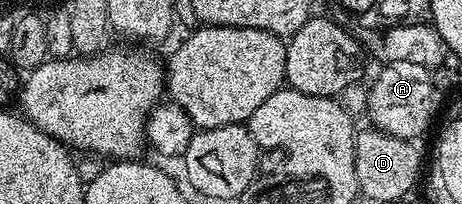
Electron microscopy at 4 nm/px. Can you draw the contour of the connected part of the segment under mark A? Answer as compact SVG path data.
M387 61L384 66L367 90L368 103L365 113L367 117L371 116L370 124L383 133L397 135L401 139L422 138L427 124L435 117L436 82L433 80L433 74L425 67L417 67L417 63Z

